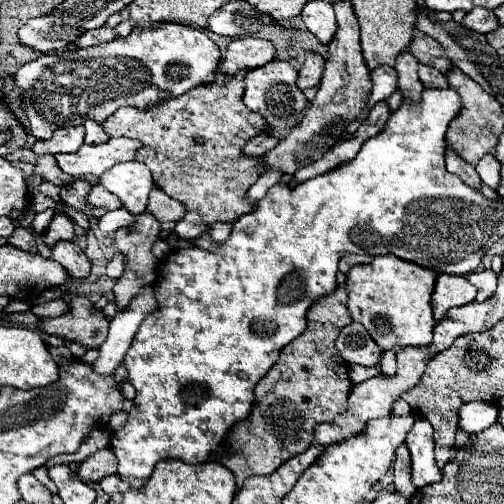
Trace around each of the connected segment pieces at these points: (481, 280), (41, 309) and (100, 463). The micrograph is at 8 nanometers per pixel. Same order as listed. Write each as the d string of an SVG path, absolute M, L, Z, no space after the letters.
M487 269L487 271L481 271L481 273L469 273L467 275L467 279L469 279L469 283L473 283L475 287L477 287L477 303L483 303L483 301L487 301L489 297L493 297L493 293L495 293L495 289L497 289L497 275L491 271L491 269Z
M63 299L47 301L47 303L41 303L35 307L35 313L45 315L45 317L61 317L61 315L65 315L65 311L69 311L69 305Z
M109 447L89 455L85 461L79 463L77 469L77 475L83 483L99 483L103 477L115 473L117 473L117 457Z

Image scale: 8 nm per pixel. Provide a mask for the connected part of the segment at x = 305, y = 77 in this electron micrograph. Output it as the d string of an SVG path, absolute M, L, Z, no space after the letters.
M307 51L305 53L305 63L299 71L297 85L301 85L301 89L319 85L321 77L323 77L323 69L325 69L325 59L317 51Z

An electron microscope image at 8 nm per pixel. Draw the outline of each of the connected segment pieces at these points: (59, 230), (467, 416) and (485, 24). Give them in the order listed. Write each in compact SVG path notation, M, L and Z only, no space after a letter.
M55 215L51 225L47 227L47 231L43 233L43 241L47 243L47 247L53 247L61 239L65 239L65 241L73 239L73 225L65 215Z
M469 401L459 409L459 425L469 433L481 433L497 421L499 407L483 401Z
M473 9L467 13L467 17L463 19L463 25L473 29L473 31L479 31L479 33L489 33L493 29L499 27L499 21L497 21L497 15L489 9Z

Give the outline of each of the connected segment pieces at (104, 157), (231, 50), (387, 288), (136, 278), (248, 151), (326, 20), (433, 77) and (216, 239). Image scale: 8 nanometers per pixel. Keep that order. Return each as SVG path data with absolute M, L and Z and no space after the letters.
M115 137L101 145L83 145L75 153L61 153L57 155L57 163L65 173L73 177L83 177L91 185L97 185L101 175L109 167L121 161L133 161L139 147L141 143L137 143L135 139Z
M255 37L233 39L225 51L223 65L219 65L217 69L225 75L233 75L237 71L261 67L273 59L275 59L275 45L271 41Z
M393 253L375 255L371 263L355 265L347 273L347 307L353 321L361 323L381 349L421 347L433 339L431 293L437 273L417 263L395 257Z
M141 213L141 215L135 215L133 217L133 225L129 227L121 227L115 231L115 245L117 249L125 255L125 271L123 275L117 279L115 287L113 287L113 293L115 293L115 301L119 305L119 309L123 309L137 293L143 285L151 283L157 279L157 257L153 255L151 247L155 243L155 239L159 237L159 231L161 231L161 223L149 213Z
M257 135L253 137L241 155L245 157L263 157L267 151L271 151L275 145L279 143L279 137L277 135Z
M309 1L309 3L305 3L301 17L303 17L305 27L311 33L315 33L315 37L321 43L329 43L333 39L333 33L337 29L333 5L325 3L325 1Z
M419 65L419 79L425 87L447 87L445 75L431 65Z
M217 221L217 225L211 225L209 229L205 229L205 233L211 237L213 243L221 245L223 241L229 239L229 233L233 229L233 223L223 223L223 221Z

